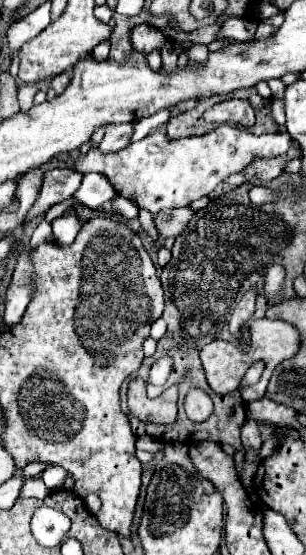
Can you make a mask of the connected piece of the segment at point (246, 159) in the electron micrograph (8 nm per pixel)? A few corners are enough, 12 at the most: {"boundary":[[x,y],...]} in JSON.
{"boundary":[[222,124],[116,154],[88,150],[120,196],[156,214],[212,194],[254,158],[282,156],[288,132]]}

